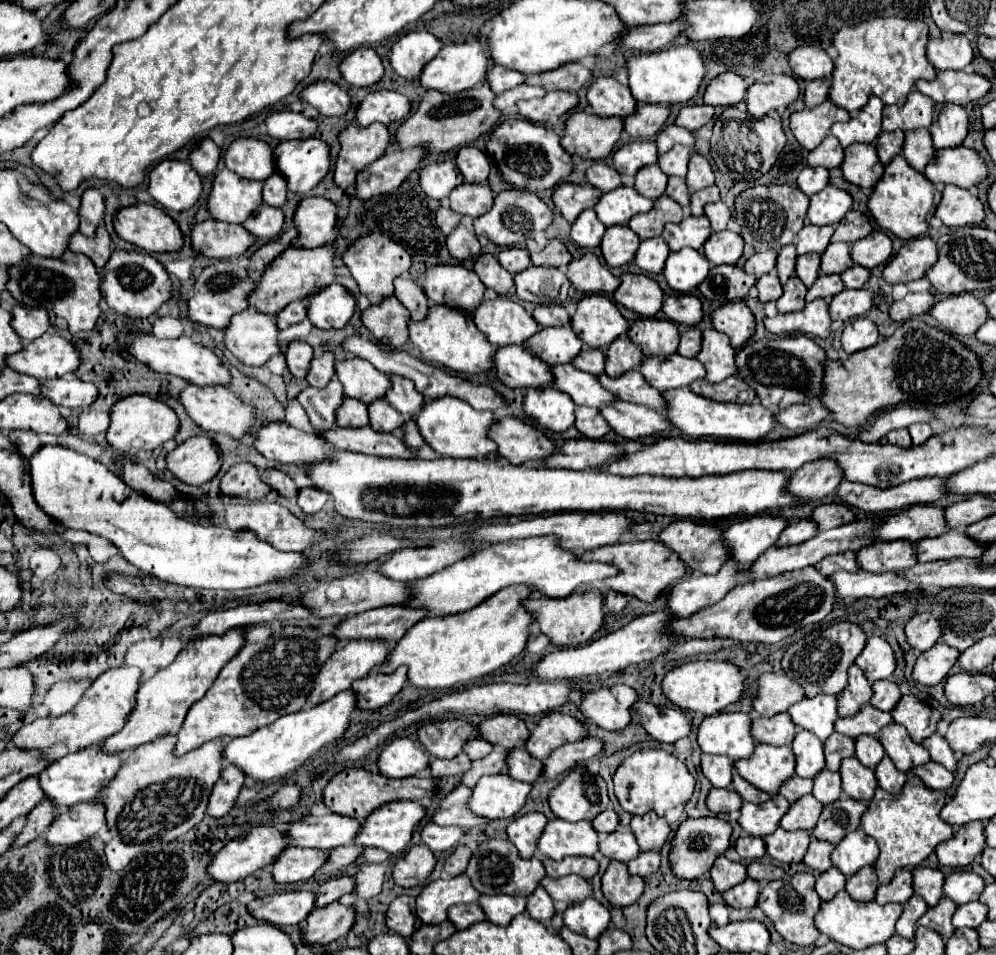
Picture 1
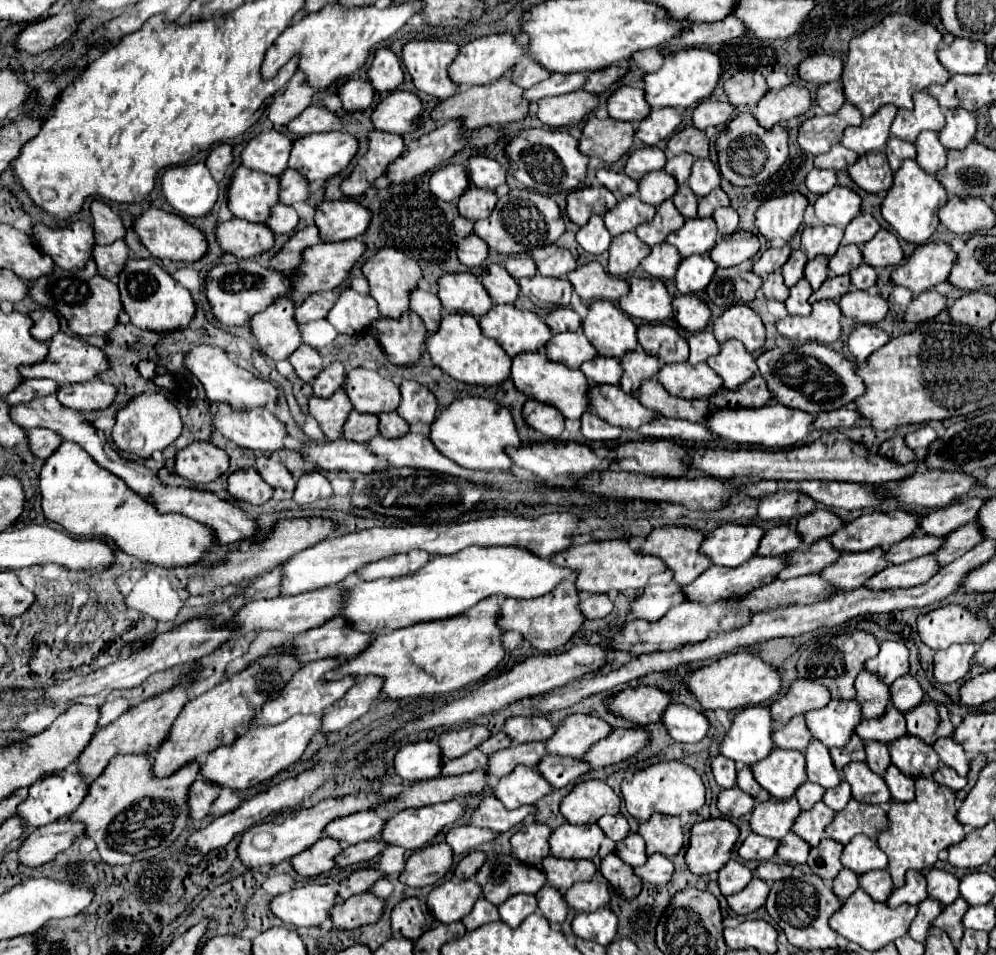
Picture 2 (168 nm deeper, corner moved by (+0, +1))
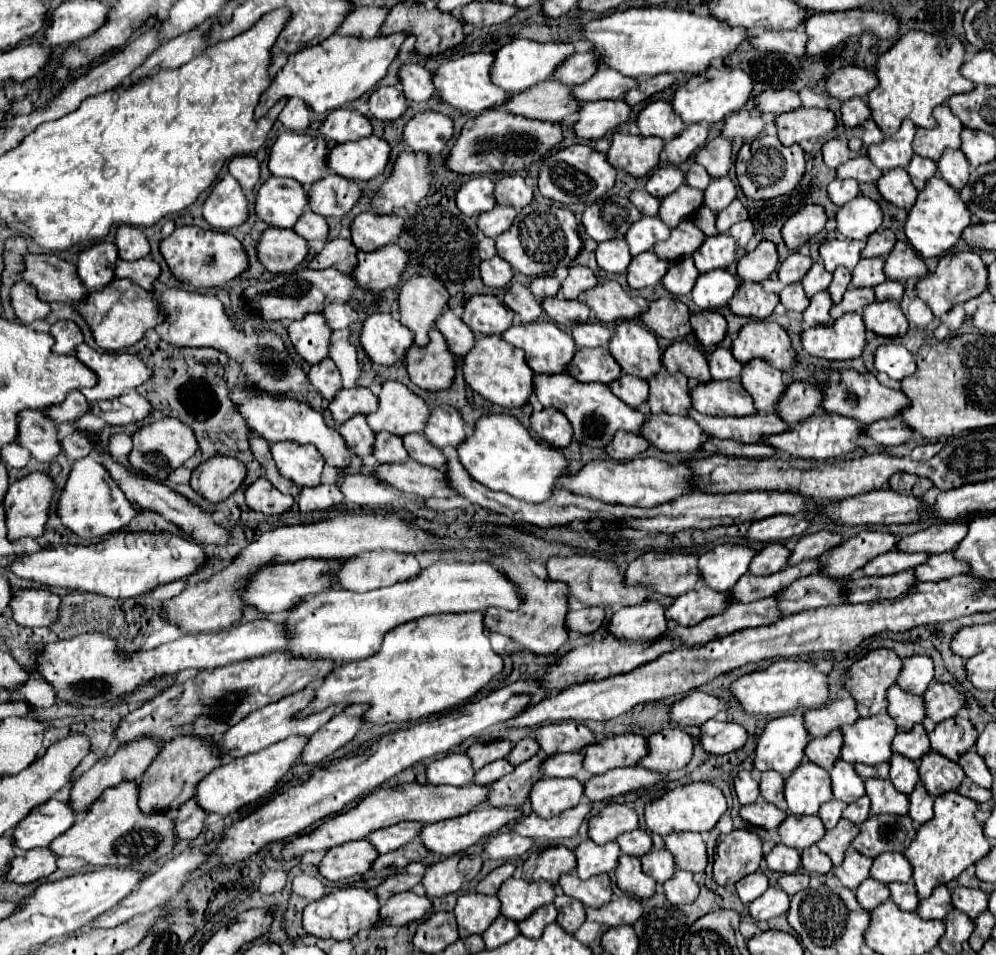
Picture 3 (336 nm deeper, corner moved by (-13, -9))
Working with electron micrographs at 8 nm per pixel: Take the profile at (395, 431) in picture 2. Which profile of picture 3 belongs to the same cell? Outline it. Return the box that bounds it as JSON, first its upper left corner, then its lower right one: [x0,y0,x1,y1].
[403,432,445,470]

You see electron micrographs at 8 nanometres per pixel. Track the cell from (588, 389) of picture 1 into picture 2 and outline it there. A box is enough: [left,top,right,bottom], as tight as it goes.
[592,384,658,430]

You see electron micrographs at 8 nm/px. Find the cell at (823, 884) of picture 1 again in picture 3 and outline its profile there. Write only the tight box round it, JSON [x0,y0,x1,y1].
[857,878,889,912]

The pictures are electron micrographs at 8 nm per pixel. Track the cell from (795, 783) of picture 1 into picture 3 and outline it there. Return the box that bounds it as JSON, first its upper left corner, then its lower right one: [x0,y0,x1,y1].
[819,800,847,828]

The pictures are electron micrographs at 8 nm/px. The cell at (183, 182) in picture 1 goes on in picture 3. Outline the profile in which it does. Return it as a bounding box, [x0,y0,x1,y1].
[203,174,249,230]

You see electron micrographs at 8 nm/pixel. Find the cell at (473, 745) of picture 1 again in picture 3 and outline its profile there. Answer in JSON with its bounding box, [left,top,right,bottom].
[507,738,539,766]

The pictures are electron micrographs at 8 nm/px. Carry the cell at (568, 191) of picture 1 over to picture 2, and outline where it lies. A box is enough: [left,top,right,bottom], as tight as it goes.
[566,186,618,226]

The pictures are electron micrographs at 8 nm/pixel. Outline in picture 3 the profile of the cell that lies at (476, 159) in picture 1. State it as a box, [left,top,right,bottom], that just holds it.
[495,174,533,210]

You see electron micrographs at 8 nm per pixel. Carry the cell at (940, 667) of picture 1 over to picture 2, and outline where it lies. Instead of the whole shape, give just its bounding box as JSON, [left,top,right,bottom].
[934,644,974,684]

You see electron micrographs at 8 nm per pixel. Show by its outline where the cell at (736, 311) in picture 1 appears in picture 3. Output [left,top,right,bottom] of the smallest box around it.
[731,320,795,372]

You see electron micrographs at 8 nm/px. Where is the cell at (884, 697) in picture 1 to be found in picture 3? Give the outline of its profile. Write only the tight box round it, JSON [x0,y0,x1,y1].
[923,682,963,722]

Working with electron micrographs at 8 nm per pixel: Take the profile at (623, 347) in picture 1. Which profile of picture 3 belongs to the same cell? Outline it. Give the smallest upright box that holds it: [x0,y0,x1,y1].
[647,374,691,414]

